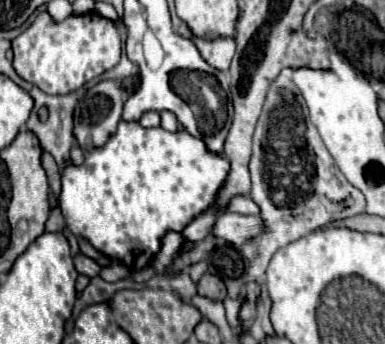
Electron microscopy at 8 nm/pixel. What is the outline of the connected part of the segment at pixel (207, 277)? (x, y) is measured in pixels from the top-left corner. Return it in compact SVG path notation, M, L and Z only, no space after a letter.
M205 273L201 279L199 279L199 285L197 285L197 293L199 295L205 295L205 297L219 297L219 299L225 299L227 297L227 287L221 279L217 279L215 275L211 273Z

